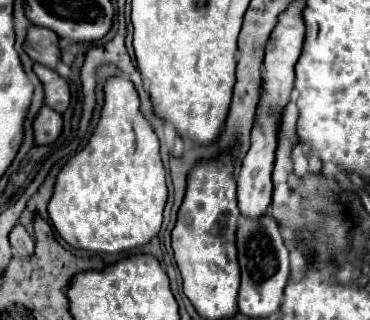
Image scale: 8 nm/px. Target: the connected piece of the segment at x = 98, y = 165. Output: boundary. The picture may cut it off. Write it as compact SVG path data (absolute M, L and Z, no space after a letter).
M110 77L104 85L104 107L100 111L100 121L88 141L88 145L76 153L60 169L54 185L54 195L48 203L48 215L72 247L118 253L140 247L158 235L162 225L162 211L166 205L166 171L160 161L160 141L140 111L140 97L134 83L122 77Z

